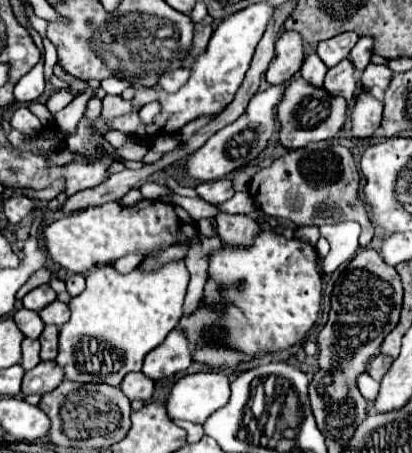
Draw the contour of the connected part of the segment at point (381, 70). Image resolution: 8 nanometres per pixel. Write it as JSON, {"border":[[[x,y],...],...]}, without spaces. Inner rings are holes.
{"border":[[[371,63],[371,65],[367,65],[367,69],[361,75],[361,83],[365,89],[371,89],[371,87],[387,89],[391,77],[393,77],[393,71],[387,65],[373,65]]]}

